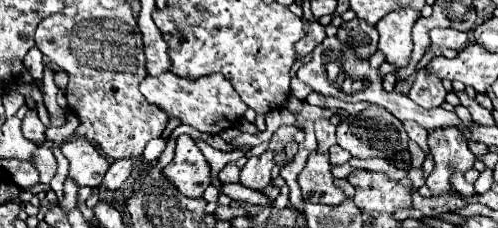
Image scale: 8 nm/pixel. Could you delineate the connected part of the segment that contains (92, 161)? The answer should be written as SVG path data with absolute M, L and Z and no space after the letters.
M69 139L61 145L61 153L69 159L69 177L79 185L95 187L103 181L109 161L87 139Z

